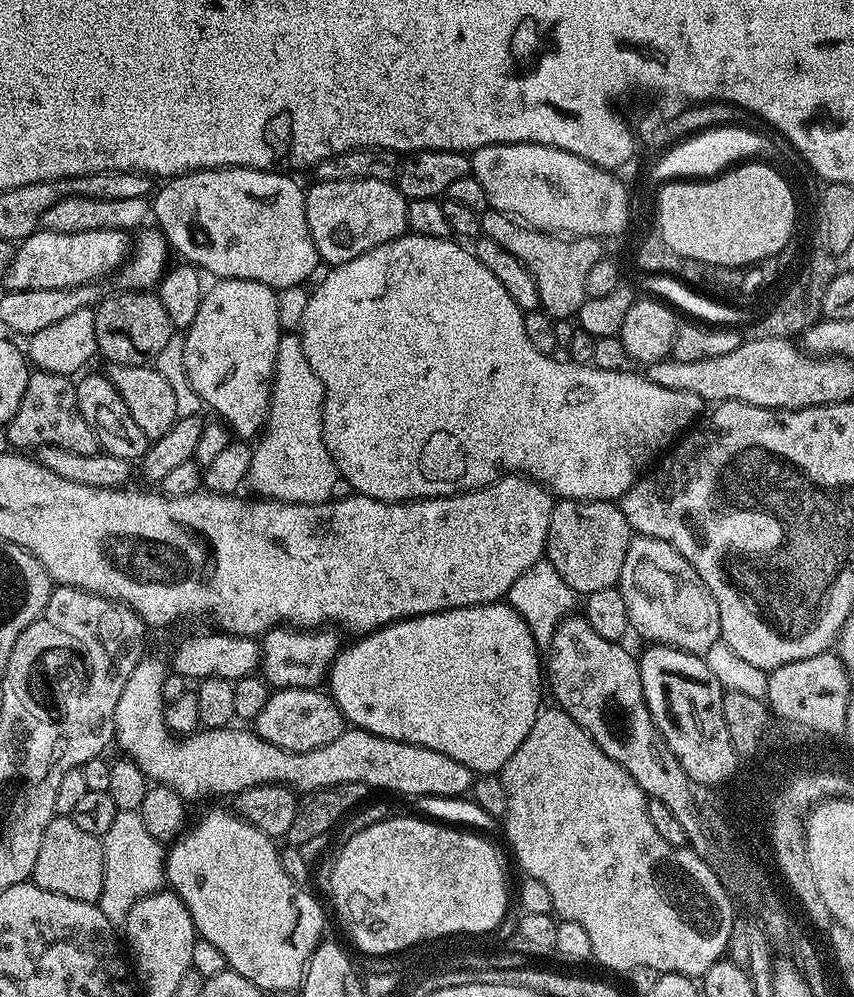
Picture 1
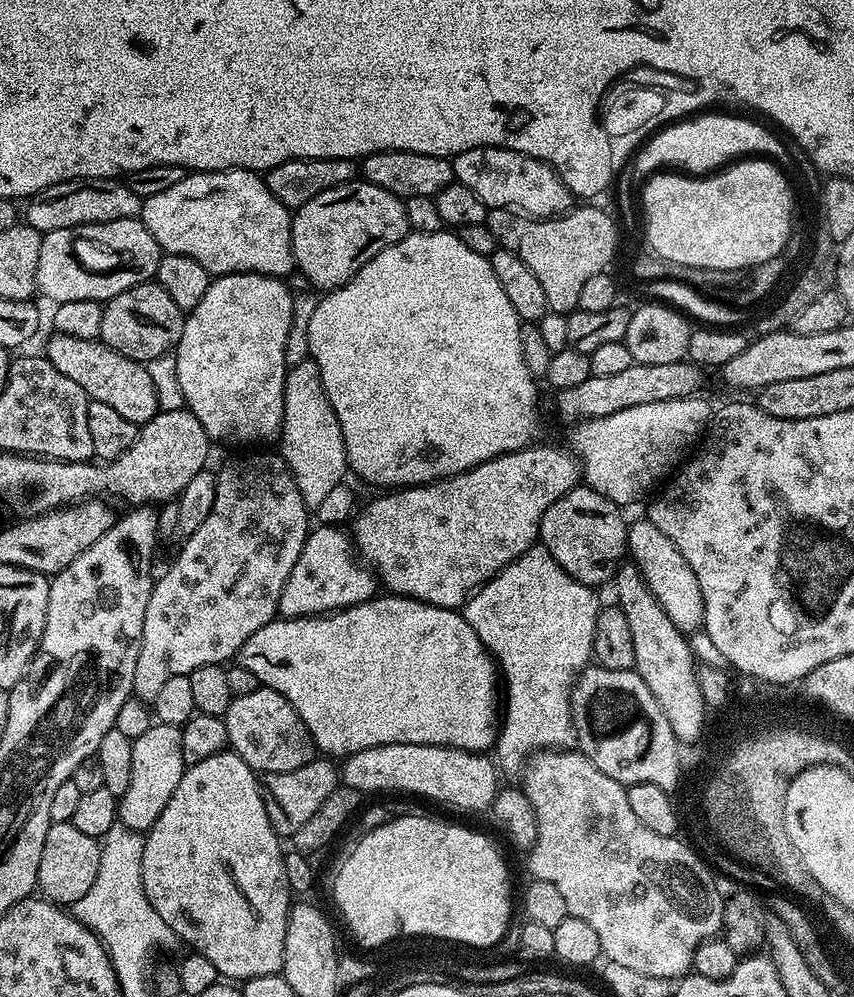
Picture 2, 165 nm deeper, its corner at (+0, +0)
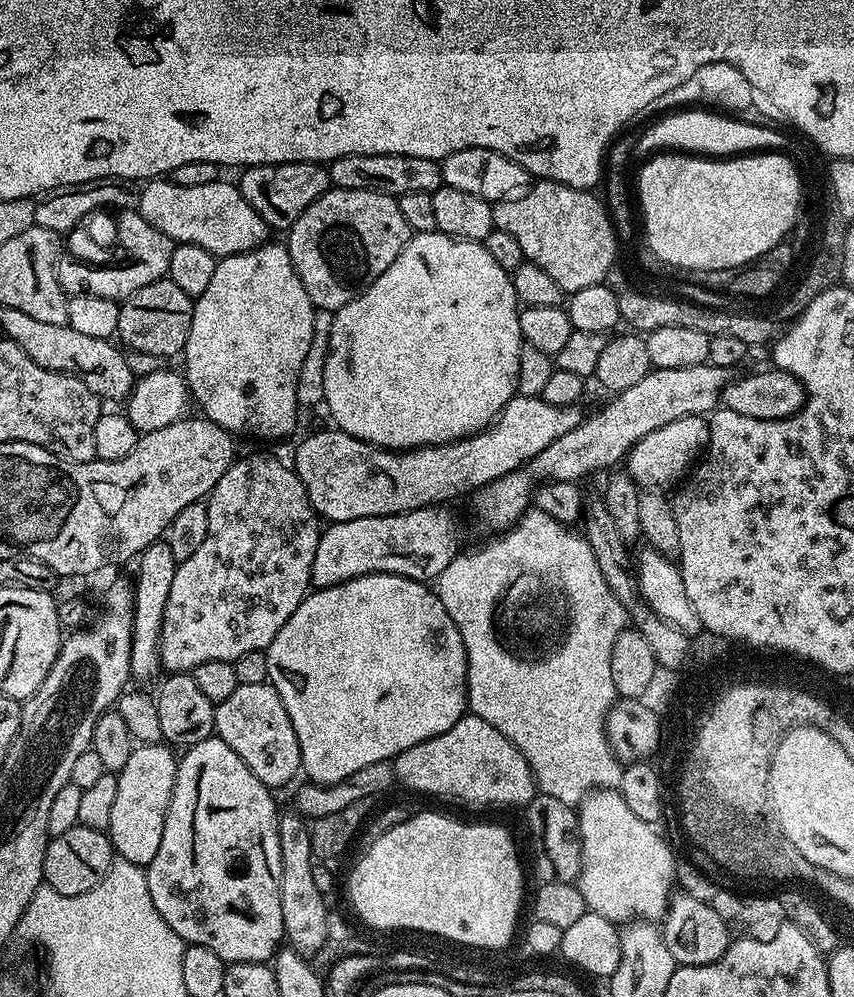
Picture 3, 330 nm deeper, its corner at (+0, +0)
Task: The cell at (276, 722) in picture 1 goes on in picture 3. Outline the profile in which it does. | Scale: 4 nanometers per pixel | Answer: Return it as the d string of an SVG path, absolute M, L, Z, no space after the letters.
M239 684L221 704L216 705L215 735L219 736L246 766L268 788L279 790L297 775L301 775L300 747L298 734L294 734L294 722L290 722L290 714L286 714L286 706L282 706L282 698L271 684L246 686Z

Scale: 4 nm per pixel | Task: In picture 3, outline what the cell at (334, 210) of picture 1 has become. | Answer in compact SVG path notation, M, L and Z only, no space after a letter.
M329 188L326 194L322 194L287 229L286 247L290 258L294 262L294 270L298 278L302 278L302 286L306 286L306 294L310 294L312 307L322 310L330 310L333 314L346 302L350 302L360 292L372 285L398 258L398 254L408 245L410 229L406 218L402 218L402 210L398 210L398 199L387 196L381 192L372 192L369 188L362 190L342 190L341 188Z

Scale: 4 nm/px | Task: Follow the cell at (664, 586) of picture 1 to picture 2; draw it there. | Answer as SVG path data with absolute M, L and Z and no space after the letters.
M646 518L632 520L628 526L628 551L631 563L640 569L640 577L648 583L648 588L654 594L654 598L666 610L670 622L685 634L692 634L703 625L704 622L704 598L698 584L698 578L694 570L682 558L678 546L658 530Z

